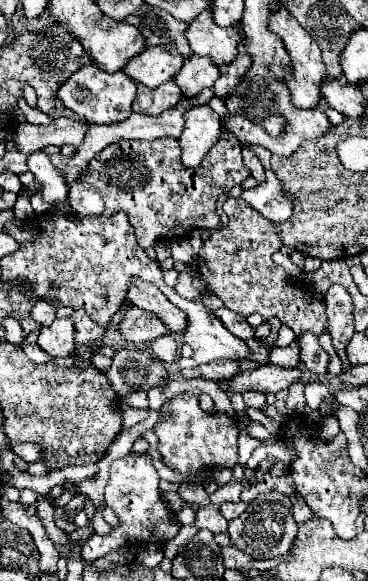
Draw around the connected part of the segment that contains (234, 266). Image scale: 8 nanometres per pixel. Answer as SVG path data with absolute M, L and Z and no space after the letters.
M228 199L224 203L224 211L228 215L228 225L222 227L218 233L212 233L198 253L198 271L208 283L208 289L214 295L218 295L230 311L238 315L248 317L252 313L260 313L264 319L278 315L278 319L284 325L288 325L296 333L296 337L298 333L304 333L304 331L312 331L314 335L324 333L328 325L326 325L326 311L320 297L314 291L306 291L305 286L300 283L292 282L286 271L272 261L272 255L282 247L282 239L274 223L268 221L266 217L260 217L260 213L256 213L256 209L252 209L244 199Z

